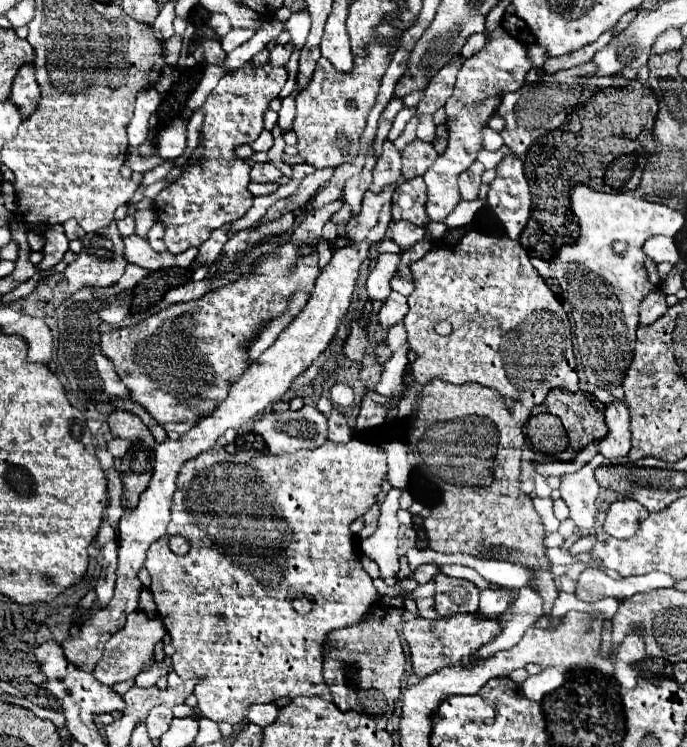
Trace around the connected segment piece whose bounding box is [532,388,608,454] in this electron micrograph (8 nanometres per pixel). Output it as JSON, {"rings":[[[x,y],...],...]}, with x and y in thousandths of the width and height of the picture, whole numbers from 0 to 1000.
{"rings":[[[806,519],[774,552],[801,552],[812,557],[827,578],[830,602],[836,608],[850,602],[856,594],[876,589],[885,578],[879,568],[879,541],[856,525],[824,525]]]}

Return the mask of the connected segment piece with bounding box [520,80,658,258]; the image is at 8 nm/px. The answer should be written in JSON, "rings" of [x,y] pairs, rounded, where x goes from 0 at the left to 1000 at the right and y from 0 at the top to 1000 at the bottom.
{"rings":[[[920,107],[908,118],[888,115],[888,118],[876,118],[865,123],[865,129],[859,129],[853,139],[847,139],[844,145],[836,145],[827,153],[824,163],[812,174],[801,174],[789,185],[783,185],[783,190],[769,201],[763,212],[763,228],[766,228],[766,238],[774,257],[774,281],[771,281],[769,300],[763,311],[757,313],[757,324],[769,327],[769,332],[777,332],[780,343],[786,345],[801,345],[818,327],[830,327],[841,316],[841,297],[830,286],[830,252],[838,244],[850,244],[870,257],[891,257],[891,252],[882,249],[879,244],[882,222],[897,209],[905,209],[911,203],[943,206],[952,201],[955,193],[949,182],[949,169],[952,169],[955,150],[958,150],[958,131],[952,120],[937,115],[932,107]]]}

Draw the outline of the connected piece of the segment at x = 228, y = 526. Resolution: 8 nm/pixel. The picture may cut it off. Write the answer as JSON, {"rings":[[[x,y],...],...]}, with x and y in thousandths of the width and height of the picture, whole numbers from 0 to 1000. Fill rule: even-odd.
{"rings":[[[509,589],[504,594],[486,594],[486,592],[475,592],[472,597],[460,600],[460,602],[440,602],[431,608],[393,608],[393,605],[373,605],[373,602],[355,602],[346,608],[335,608],[326,600],[309,600],[300,602],[297,608],[291,608],[282,616],[274,616],[262,635],[259,635],[259,645],[256,645],[256,659],[253,659],[253,672],[250,672],[250,696],[247,696],[247,715],[265,715],[274,726],[277,726],[277,739],[268,744],[253,742],[245,734],[245,718],[236,718],[233,723],[227,723],[218,736],[215,736],[215,747],[213,747],[213,763],[218,766],[221,774],[221,795],[230,811],[230,825],[236,827],[247,854],[250,854],[250,865],[253,865],[253,878],[250,878],[250,889],[253,897],[259,900],[259,905],[265,910],[279,910],[285,908],[285,921],[282,921],[282,932],[288,934],[288,950],[294,959],[311,964],[311,967],[335,967],[335,969],[349,969],[358,964],[358,950],[364,942],[376,942],[376,940],[399,940],[402,934],[431,934],[431,932],[480,932],[477,918],[469,908],[469,859],[472,851],[486,843],[486,841],[501,841],[507,835],[524,833],[527,825],[539,817],[539,811],[550,803],[550,790],[541,782],[541,774],[536,771],[536,766],[527,760],[524,755],[524,739],[521,739],[521,728],[515,715],[507,710],[512,696],[524,693],[541,675],[544,667],[550,664],[550,659],[556,656],[556,643],[562,640],[562,608],[553,597],[547,594],[536,594],[527,589]],[[413,701],[425,704],[422,710],[413,712],[413,726],[410,726],[410,710]],[[396,736],[396,742],[378,742],[376,750],[361,750],[367,755],[358,752],[358,739],[390,739]],[[431,795],[443,795],[448,798],[457,811],[448,822],[434,822],[425,814],[425,806],[431,801]]]}

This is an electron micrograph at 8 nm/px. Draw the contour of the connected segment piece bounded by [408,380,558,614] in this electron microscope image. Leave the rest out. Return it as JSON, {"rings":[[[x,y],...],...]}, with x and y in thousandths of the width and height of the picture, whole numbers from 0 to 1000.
{"rings":[[[629,509],[620,519],[611,522],[614,538],[606,549],[606,568],[603,576],[594,584],[594,594],[603,605],[608,605],[623,627],[632,632],[632,637],[640,643],[643,656],[643,672],[629,683],[629,688],[617,696],[623,731],[635,739],[655,742],[655,739],[681,739],[687,744],[696,744],[696,734],[716,734],[716,731],[737,731],[751,739],[751,747],[742,752],[754,752],[760,758],[769,758],[780,763],[780,771],[774,776],[774,787],[780,787],[792,801],[795,822],[801,822],[803,809],[812,798],[812,790],[803,779],[801,755],[792,747],[792,704],[780,693],[783,688],[774,680],[774,667],[769,661],[757,659],[757,610],[760,597],[766,592],[763,586],[763,568],[771,560],[771,549],[760,544],[760,538],[728,530],[725,525],[716,525],[713,519],[705,519],[699,514],[672,514],[661,517],[652,511]]]}

